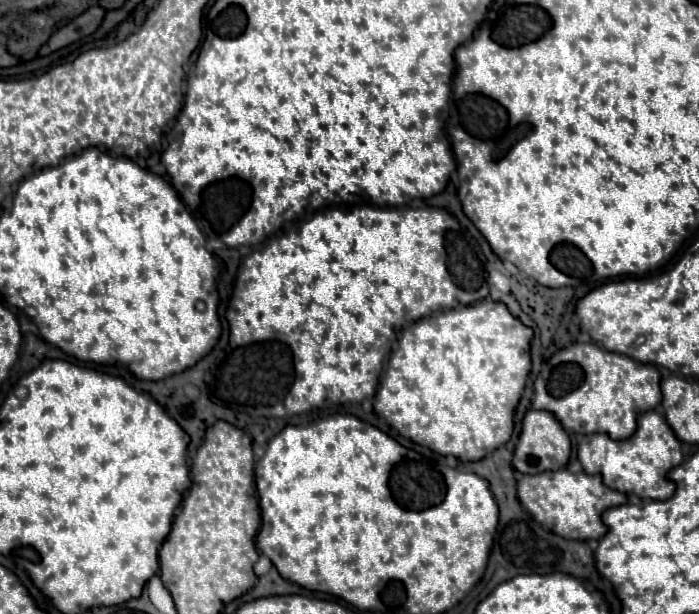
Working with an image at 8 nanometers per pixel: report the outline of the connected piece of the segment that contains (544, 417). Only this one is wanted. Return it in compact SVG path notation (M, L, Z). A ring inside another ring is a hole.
M527 410L523 418L521 436L511 460L513 468L521 474L541 474L547 470L561 470L565 468L569 454L571 454L571 440L567 432L561 428L561 424L555 420L555 416L543 410Z

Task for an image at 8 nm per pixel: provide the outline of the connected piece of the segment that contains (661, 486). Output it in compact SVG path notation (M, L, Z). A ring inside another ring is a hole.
M645 412L639 416L637 432L627 440L611 440L605 434L585 436L577 446L577 456L583 470L587 474L599 474L607 488L651 500L669 500L673 496L675 484L667 480L667 472L683 460L681 442L657 412Z

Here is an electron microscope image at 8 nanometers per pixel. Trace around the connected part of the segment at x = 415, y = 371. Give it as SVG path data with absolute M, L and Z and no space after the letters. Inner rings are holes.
M477 302L423 318L403 330L399 346L387 362L375 396L375 412L403 438L421 444L437 454L455 456L463 462L477 462L505 444L513 432L513 412L531 370L529 340L533 330L523 326L503 304Z

